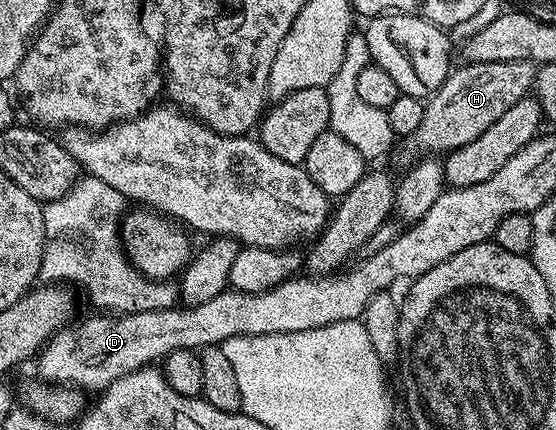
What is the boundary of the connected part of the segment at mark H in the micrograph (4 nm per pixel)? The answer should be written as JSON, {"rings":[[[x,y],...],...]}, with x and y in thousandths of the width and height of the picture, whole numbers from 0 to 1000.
{"rings":[[[950,140],[862,149],[838,144],[833,151],[833,158],[818,156],[791,200],[791,209],[764,235],[763,284],[755,284],[755,295],[734,321],[734,335],[759,353],[752,358],[808,358],[827,340],[842,340],[842,330],[863,321],[863,312],[871,312],[871,302],[878,302],[878,293],[885,293],[892,274],[906,274],[906,256],[921,256],[921,247],[941,233],[964,195],[964,158]]]}

